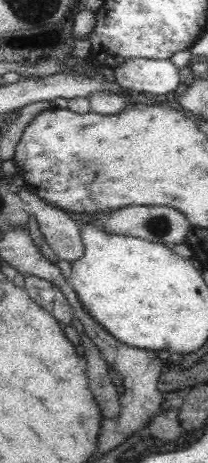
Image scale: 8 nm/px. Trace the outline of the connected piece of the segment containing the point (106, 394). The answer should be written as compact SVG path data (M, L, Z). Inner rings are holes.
M80 333L80 337L81 345L85 349L83 358L87 363L88 387L94 394L94 402L98 404L103 417L116 418L116 415L120 413L120 396L108 376L110 365L86 334Z

